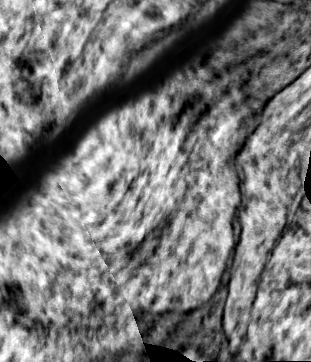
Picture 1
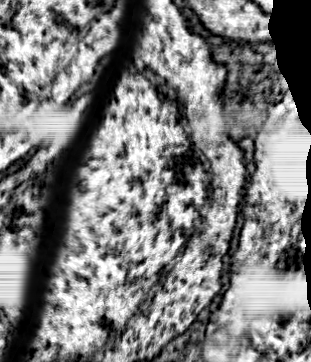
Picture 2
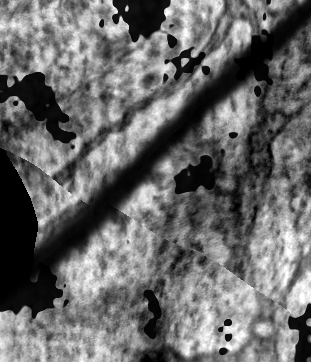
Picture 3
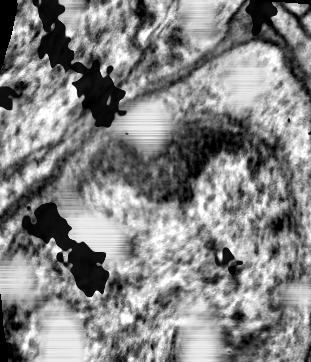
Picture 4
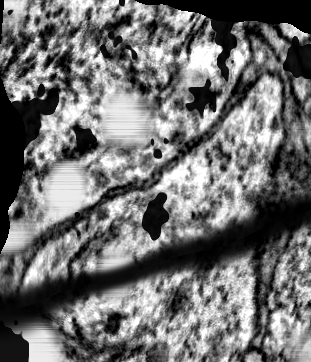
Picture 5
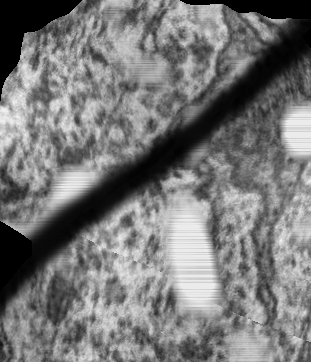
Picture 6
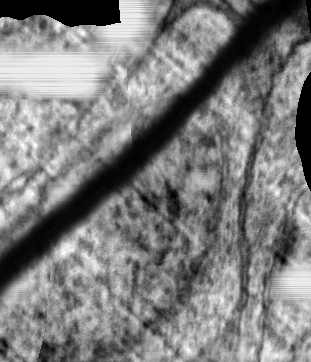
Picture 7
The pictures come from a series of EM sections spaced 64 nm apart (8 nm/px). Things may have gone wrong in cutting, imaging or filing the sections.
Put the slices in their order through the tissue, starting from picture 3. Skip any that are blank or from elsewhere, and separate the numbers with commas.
3, 5, 6, 1, 2, 7, 4

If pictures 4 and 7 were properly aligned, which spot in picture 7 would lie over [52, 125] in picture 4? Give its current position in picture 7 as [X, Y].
[26, 152]

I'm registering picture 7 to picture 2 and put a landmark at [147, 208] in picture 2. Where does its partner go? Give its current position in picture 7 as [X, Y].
[160, 193]

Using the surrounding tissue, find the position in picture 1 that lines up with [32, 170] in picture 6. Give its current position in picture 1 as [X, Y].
[14, 132]

